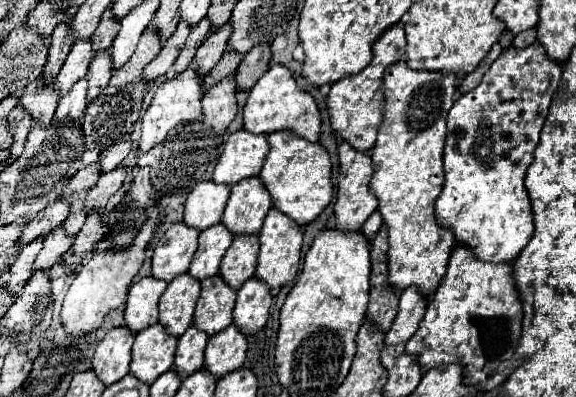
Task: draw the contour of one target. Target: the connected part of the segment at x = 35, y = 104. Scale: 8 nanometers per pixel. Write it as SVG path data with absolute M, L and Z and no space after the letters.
M36 79L34 83L30 83L24 89L20 105L28 113L32 113L34 123L38 123L38 125L50 125L50 121L52 121L52 117L56 113L58 101L60 101L60 97L58 97L58 93L54 93L54 83L42 85L42 81Z

